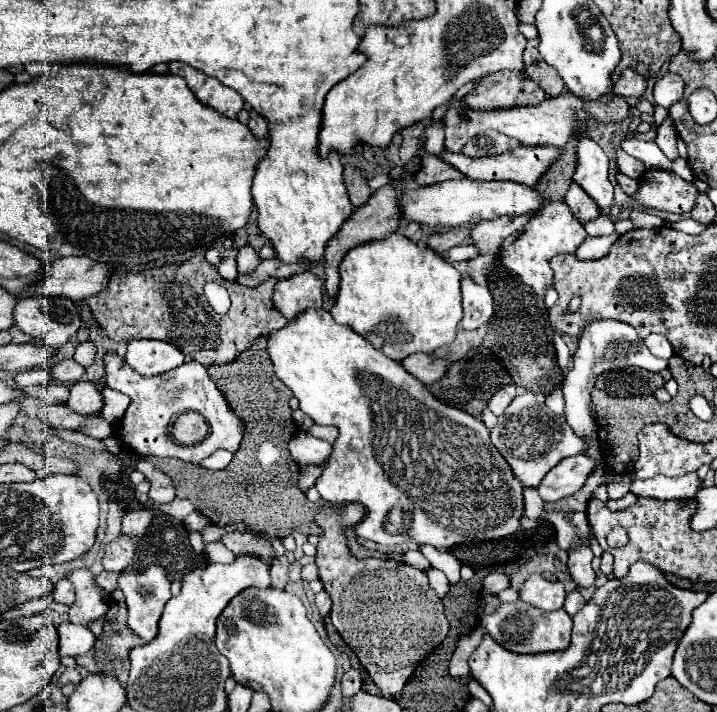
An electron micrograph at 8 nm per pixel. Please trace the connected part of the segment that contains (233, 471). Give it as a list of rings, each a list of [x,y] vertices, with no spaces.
[[[261,336],[253,342],[253,346],[245,352],[241,352],[231,364],[227,366],[209,366],[207,372],[213,376],[215,384],[219,384],[221,392],[225,392],[225,398],[229,400],[231,408],[245,420],[247,424],[247,432],[245,432],[245,440],[241,442],[239,452],[235,452],[231,464],[222,470],[207,470],[195,462],[185,462],[179,458],[147,458],[149,462],[153,462],[153,466],[157,466],[161,472],[165,472],[177,488],[177,498],[187,498],[201,514],[205,514],[213,524],[225,526],[225,524],[235,524],[235,522],[245,522],[249,524],[253,530],[259,532],[267,532],[273,534],[277,538],[285,538],[291,532],[301,532],[305,536],[309,534],[321,534],[321,528],[315,524],[313,520],[313,512],[315,508],[319,508],[320,504],[309,502],[305,498],[305,494],[299,490],[297,482],[299,482],[299,466],[295,464],[295,460],[289,454],[289,440],[291,436],[297,432],[295,420],[293,420],[293,410],[289,408],[289,400],[293,396],[293,392],[275,376],[273,370],[273,362],[269,358],[267,352],[267,340]]]

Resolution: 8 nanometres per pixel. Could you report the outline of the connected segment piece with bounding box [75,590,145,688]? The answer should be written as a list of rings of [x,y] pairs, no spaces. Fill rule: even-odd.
[[[117,590],[109,596],[109,608],[111,610],[117,610],[113,614],[117,614],[115,618],[109,618],[109,622],[105,622],[105,630],[103,630],[103,636],[95,642],[95,646],[83,654],[83,656],[77,656],[77,664],[83,666],[85,670],[89,670],[91,674],[111,674],[111,676],[117,676],[117,680],[121,682],[123,688],[127,688],[127,676],[129,676],[129,650],[135,648],[135,646],[141,646],[145,644],[137,634],[133,634],[127,626],[127,606],[125,606],[125,598],[123,594]]]

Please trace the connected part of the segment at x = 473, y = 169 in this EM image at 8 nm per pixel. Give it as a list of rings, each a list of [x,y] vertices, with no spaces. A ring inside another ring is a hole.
[[[519,146],[511,152],[499,156],[487,156],[487,158],[469,158],[465,154],[455,154],[455,152],[443,152],[441,158],[473,180],[517,180],[521,184],[535,188],[539,180],[545,176],[545,172],[551,168],[555,158],[559,156],[559,152],[561,150],[553,146]]]

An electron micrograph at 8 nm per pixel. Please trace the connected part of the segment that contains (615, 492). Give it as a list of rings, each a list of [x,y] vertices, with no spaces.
[[[617,474],[609,486],[607,486],[607,494],[609,494],[609,500],[617,500],[617,498],[623,498],[627,492],[629,492],[629,480],[631,476],[629,474]]]

